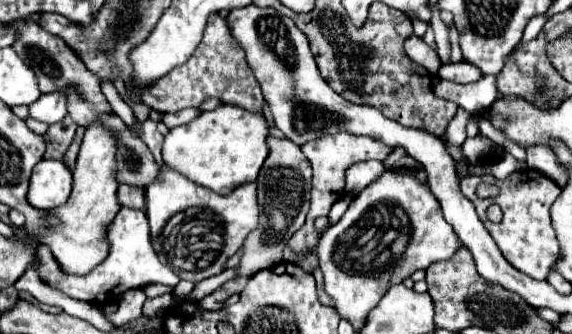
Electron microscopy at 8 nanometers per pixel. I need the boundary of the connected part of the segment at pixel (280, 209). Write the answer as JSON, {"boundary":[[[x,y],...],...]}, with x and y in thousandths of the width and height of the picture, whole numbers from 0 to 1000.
{"boundary":[[[469,413],[469,437],[472,437],[472,461],[451,527],[455,665],[451,665],[448,707],[444,707],[444,695],[437,695],[423,737],[423,778],[413,802],[416,832],[420,826],[437,832],[462,802],[472,802],[472,796],[483,796],[486,784],[493,784],[497,778],[493,749],[503,731],[507,707],[528,683],[538,617],[542,617],[545,509],[542,509],[542,485],[528,461],[524,437],[507,419],[486,419],[486,413]]]}

